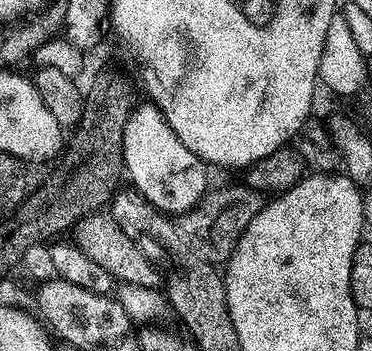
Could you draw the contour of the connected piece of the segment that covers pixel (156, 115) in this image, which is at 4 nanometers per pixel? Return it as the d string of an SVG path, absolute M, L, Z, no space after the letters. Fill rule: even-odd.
M152 104L134 105L123 132L123 170L130 178L132 189L138 190L157 210L170 216L188 214L210 189L205 175L206 163L191 152L162 117L161 111Z

